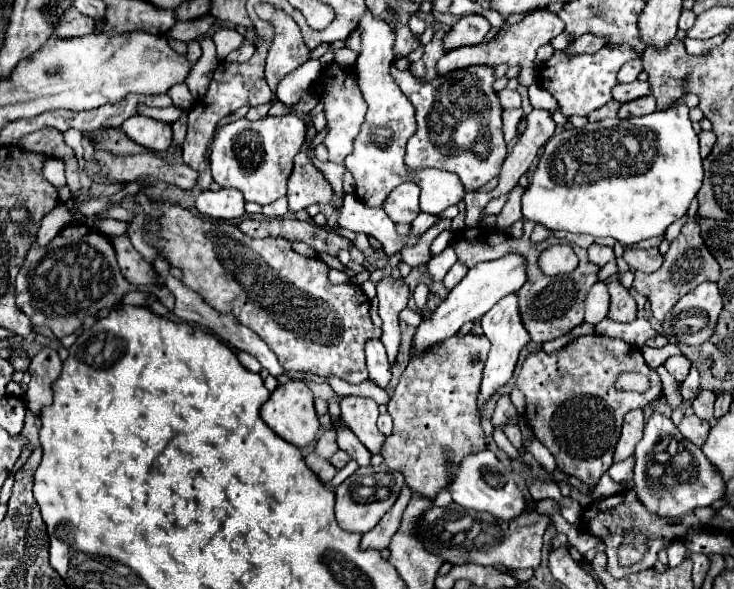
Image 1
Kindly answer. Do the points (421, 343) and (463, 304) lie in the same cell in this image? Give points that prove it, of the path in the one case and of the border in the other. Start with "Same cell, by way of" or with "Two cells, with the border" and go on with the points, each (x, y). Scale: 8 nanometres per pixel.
Same cell, by way of (463, 305)

